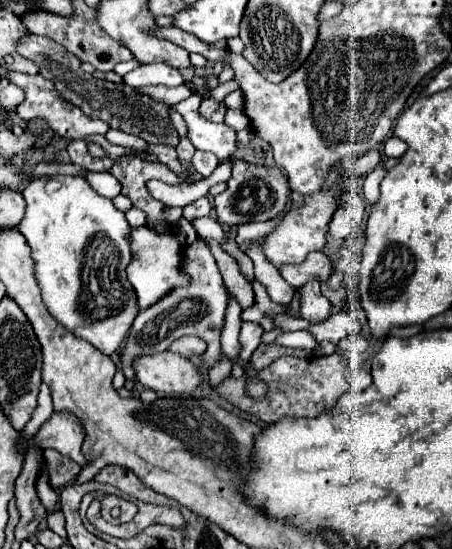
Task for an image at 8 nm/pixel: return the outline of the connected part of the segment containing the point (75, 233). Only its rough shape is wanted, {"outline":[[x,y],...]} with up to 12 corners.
{"outline":[[39,177],[19,229],[47,311],[101,353],[139,313],[125,213]]}

